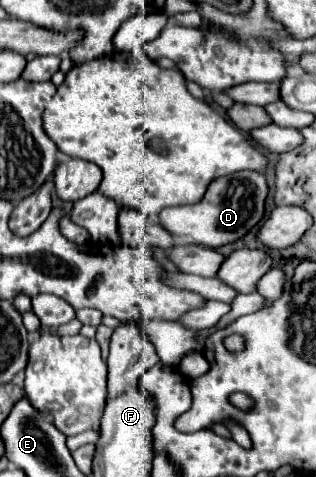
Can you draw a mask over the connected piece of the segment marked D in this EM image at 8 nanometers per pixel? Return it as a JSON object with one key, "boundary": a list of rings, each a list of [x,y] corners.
{"boundary":[[[240,170],[228,176],[212,180],[206,194],[196,204],[164,208],[158,220],[164,230],[176,238],[192,238],[192,242],[208,248],[218,248],[242,238],[250,228],[254,228],[264,216],[264,200],[268,194],[266,178],[262,172]]]}

